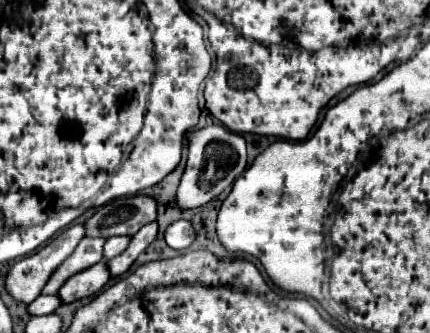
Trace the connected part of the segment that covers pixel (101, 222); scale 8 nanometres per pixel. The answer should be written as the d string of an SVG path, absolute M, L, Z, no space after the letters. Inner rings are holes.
M124 196L98 208L86 222L88 238L134 236L144 224L156 220L156 202L150 196Z

